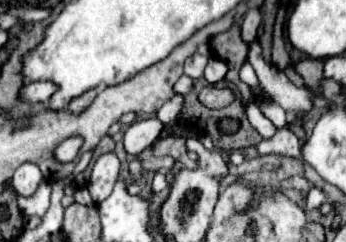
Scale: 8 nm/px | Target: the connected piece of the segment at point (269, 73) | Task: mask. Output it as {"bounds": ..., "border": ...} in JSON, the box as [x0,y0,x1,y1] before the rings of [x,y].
{"bounds":[248,40,314,114],"border":[[[254,40],[250,44],[250,54],[248,54],[248,60],[252,64],[252,68],[256,70],[258,74],[258,80],[260,80],[260,88],[264,94],[260,94],[262,98],[270,100],[270,102],[276,102],[280,104],[286,114],[296,114],[296,112],[310,112],[312,110],[312,96],[314,96],[314,90],[308,88],[308,86],[294,86],[286,74],[282,70],[278,70],[276,66],[272,64],[266,64],[262,60],[262,48],[260,44]]]}

